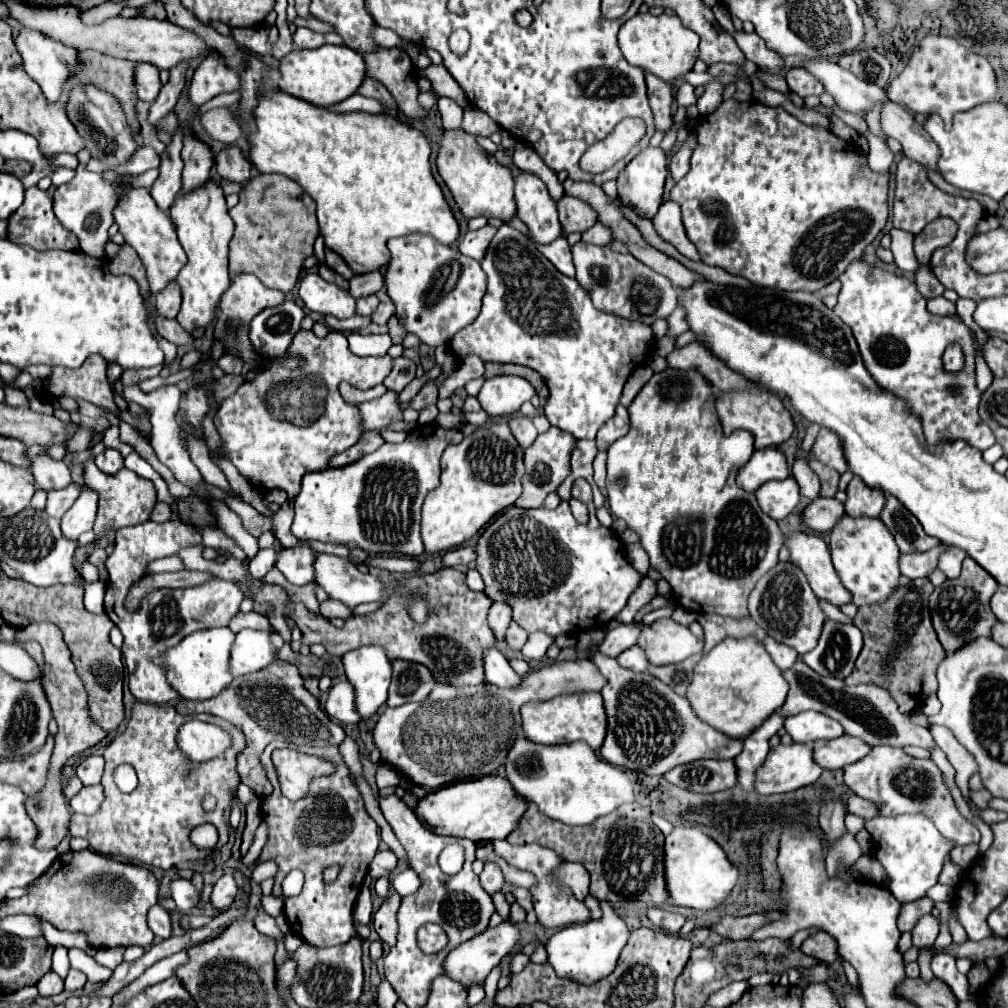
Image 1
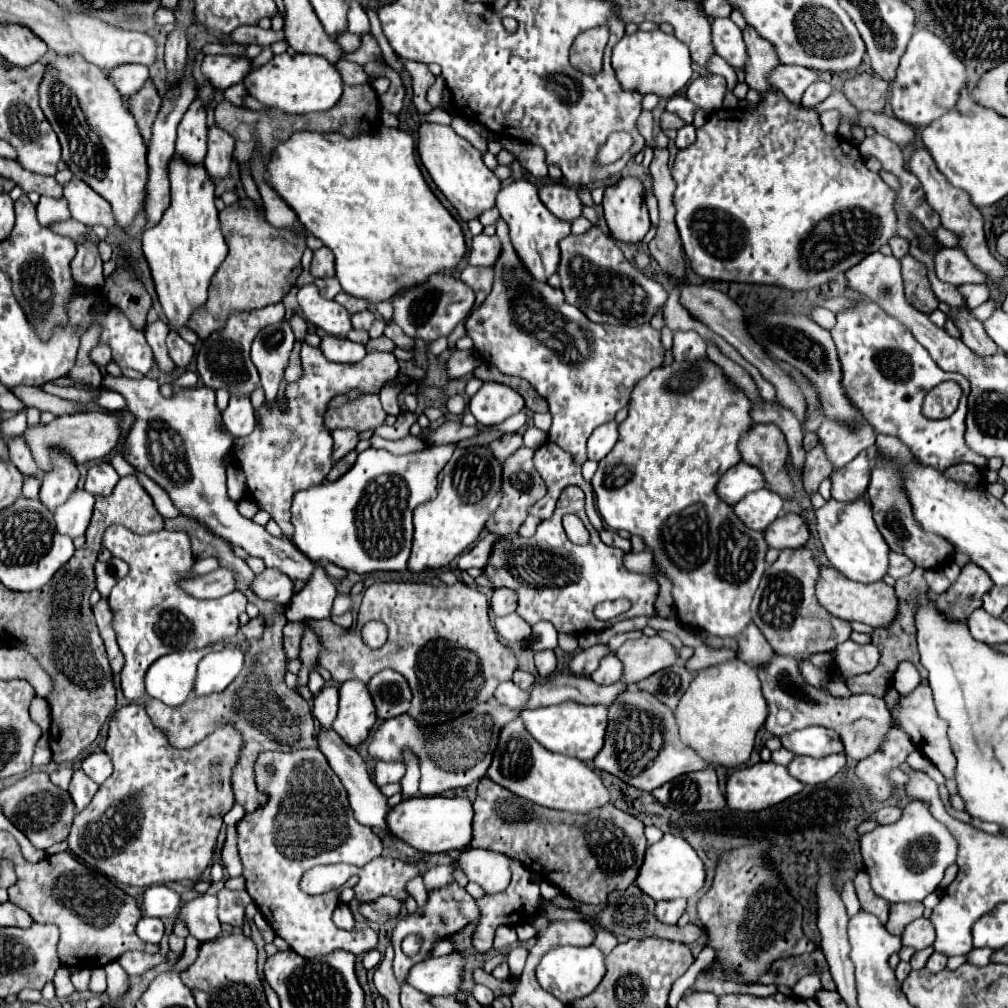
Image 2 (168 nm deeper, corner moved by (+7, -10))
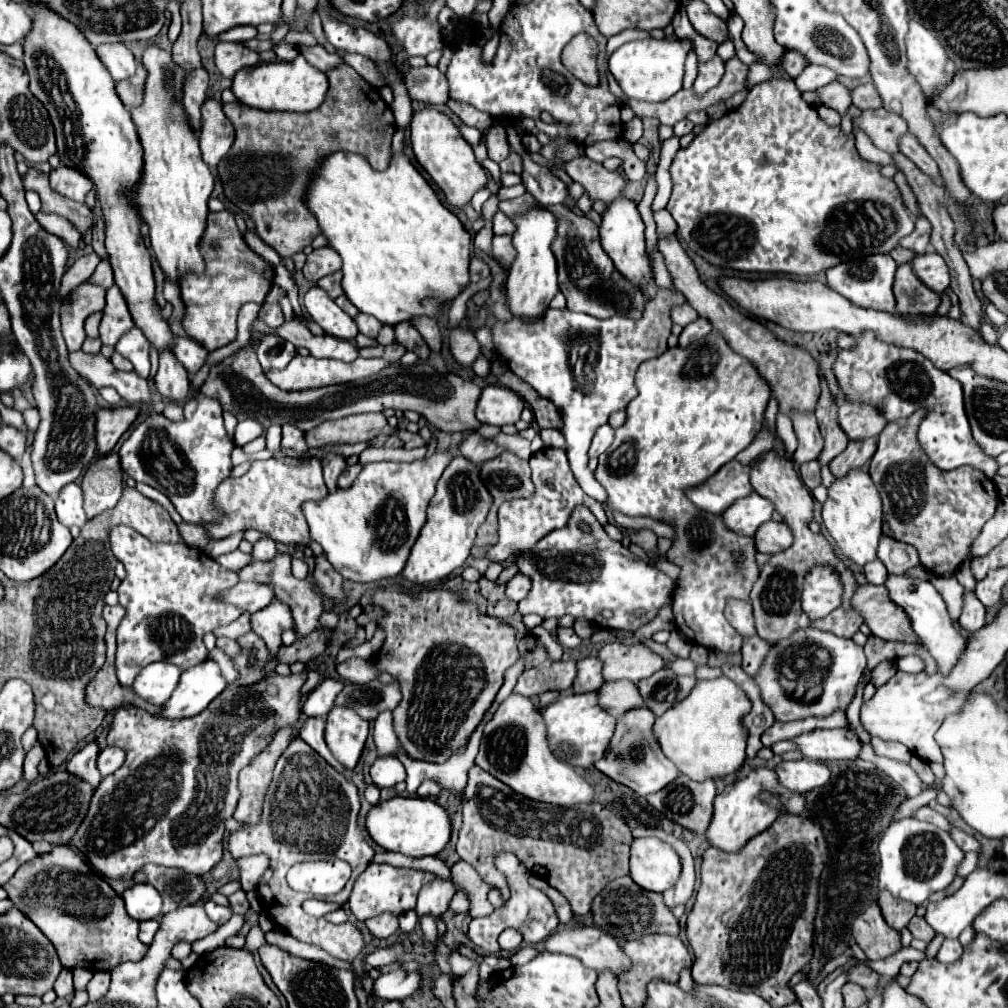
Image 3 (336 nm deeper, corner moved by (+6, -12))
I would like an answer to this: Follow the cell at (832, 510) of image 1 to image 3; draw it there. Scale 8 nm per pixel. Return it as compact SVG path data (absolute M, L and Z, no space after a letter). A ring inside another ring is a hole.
M770 520L756 530L754 542L758 546L758 552L772 556L776 552L786 550L792 544L792 532L784 522L772 522Z

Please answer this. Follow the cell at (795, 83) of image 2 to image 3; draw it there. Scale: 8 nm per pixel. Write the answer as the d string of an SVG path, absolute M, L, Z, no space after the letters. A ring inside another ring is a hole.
M810 64L804 68L804 72L796 78L796 86L802 90L802 92L808 92L808 90L816 90L820 88L822 84L828 84L830 80L836 80L838 76L834 74L834 70L826 68L826 66L818 66L818 64Z

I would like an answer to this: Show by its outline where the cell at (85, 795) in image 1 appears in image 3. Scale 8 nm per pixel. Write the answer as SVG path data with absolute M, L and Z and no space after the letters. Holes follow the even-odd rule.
M88 742L82 750L78 750L70 762L68 762L68 770L76 776L80 776L82 780L90 782L94 788L100 784L102 776L98 774L98 768L96 768L96 758L98 758L98 752L100 752L100 746L98 742Z

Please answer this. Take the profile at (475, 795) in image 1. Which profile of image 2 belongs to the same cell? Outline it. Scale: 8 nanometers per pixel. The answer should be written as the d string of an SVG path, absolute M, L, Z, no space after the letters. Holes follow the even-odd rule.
M417 796L401 800L389 814L389 828L393 834L397 834L401 840L405 840L409 846L437 854L437 852L449 852L449 850L469 850L473 842L473 804L467 798L455 796Z

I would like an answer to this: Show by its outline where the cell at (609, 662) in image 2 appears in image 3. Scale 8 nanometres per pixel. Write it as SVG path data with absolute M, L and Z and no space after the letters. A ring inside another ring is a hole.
M580 658L578 674L572 682L572 692L582 694L590 690L598 690L602 686L602 662L598 658Z

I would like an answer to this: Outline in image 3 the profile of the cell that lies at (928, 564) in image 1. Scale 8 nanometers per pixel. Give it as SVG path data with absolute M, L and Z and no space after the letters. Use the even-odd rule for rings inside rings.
M882 536L882 542L878 544L878 558L884 562L888 572L906 572L914 566L918 566L918 554L912 546L902 544L898 540L892 540L888 536Z

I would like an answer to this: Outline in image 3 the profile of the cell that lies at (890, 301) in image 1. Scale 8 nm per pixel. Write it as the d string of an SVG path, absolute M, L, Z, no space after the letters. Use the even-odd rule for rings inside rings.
M866 332L856 338L856 348L840 350L834 364L834 374L850 402L876 404L882 408L886 420L908 418L918 408L926 408L926 418L920 422L918 440L938 468L954 470L968 464L982 470L988 478L996 476L996 458L982 454L982 448L970 434L960 382L950 374L934 368L934 364L922 358L922 354L916 350L878 342L872 332Z

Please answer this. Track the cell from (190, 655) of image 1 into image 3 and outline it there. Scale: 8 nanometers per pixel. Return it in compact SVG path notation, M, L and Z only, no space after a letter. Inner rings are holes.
M154 662L144 666L134 680L134 694L146 700L148 704L162 706L174 692L182 670L170 662Z

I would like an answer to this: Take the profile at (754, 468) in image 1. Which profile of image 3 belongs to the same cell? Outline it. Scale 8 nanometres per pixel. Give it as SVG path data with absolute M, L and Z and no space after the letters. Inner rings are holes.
M728 462L714 474L702 482L702 486L694 486L694 490L686 490L690 502L710 514L722 514L732 502L752 492L750 486L750 468L742 466L740 462ZM730 470L736 470L736 476L730 478Z

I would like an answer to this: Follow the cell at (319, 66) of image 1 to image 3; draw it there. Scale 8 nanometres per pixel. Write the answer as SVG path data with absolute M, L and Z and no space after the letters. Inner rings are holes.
M304 56L292 62L262 62L258 66L242 68L230 88L240 104L258 110L282 110L282 112L310 112L316 110L328 92L328 78L318 68L310 66Z

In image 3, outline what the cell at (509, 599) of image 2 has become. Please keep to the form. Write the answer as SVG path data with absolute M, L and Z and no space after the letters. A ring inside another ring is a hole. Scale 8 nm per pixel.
M516 574L508 584L506 584L506 596L514 602L520 602L526 598L526 594L530 592L530 578L526 578L526 574Z

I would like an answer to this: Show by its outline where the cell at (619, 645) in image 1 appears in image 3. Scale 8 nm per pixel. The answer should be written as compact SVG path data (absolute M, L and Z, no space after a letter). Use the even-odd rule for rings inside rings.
M558 660L558 662L542 662L536 668L524 670L514 686L514 694L522 694L526 698L534 698L548 690L568 690L576 676L574 660Z

